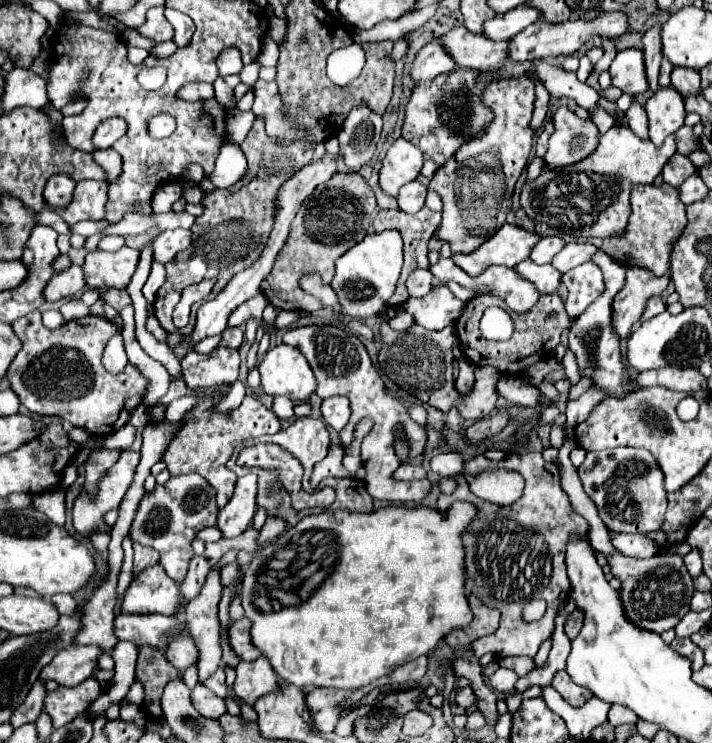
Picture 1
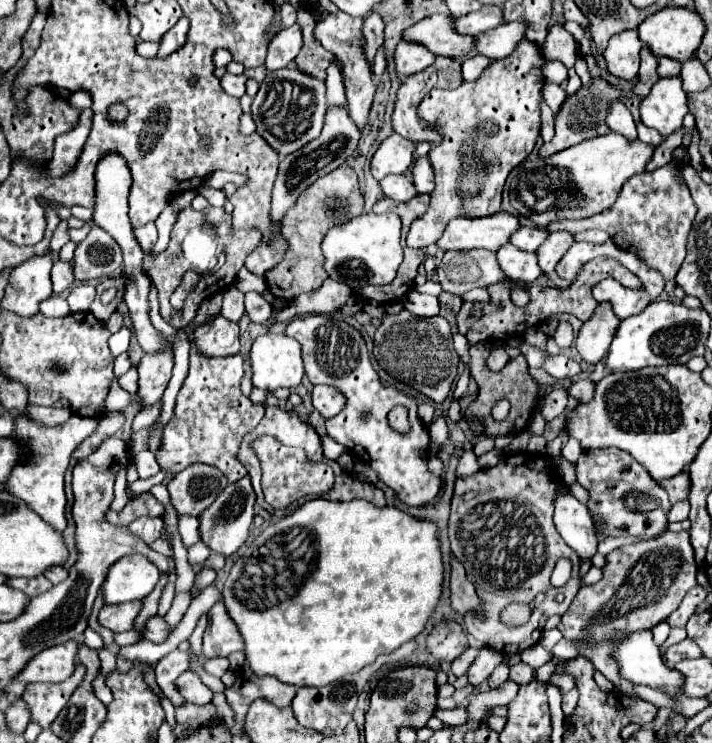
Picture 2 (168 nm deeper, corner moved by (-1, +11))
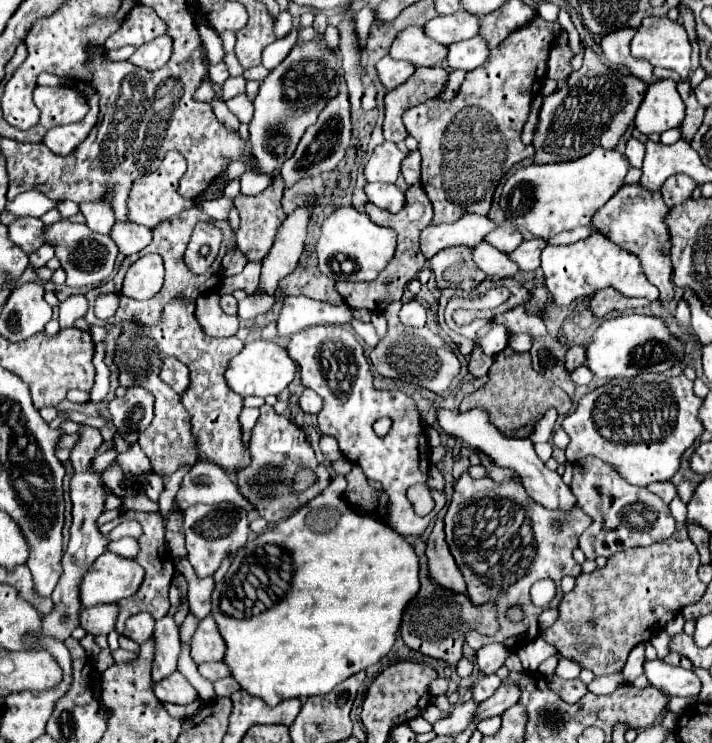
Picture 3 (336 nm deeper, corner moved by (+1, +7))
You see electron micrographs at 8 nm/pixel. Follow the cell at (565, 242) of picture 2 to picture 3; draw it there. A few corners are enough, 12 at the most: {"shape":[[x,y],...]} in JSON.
{"shape":[[528,238],[510,256],[522,270],[540,268],[546,240]]}

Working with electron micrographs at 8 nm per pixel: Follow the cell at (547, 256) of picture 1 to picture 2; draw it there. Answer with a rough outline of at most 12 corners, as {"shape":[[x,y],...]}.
{"shape":[[518,228],[510,244],[520,250],[536,252],[548,236],[542,228]]}

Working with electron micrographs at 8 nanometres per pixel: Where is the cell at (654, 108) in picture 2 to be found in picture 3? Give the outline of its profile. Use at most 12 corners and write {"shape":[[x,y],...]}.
{"shape":[[674,80],[648,86],[634,126],[662,134],[680,126],[684,100]]}

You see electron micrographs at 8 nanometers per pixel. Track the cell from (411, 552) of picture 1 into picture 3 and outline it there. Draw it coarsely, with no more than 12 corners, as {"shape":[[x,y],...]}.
{"shape":[[338,482],[212,592],[224,662],[276,706],[376,664],[414,548]]}

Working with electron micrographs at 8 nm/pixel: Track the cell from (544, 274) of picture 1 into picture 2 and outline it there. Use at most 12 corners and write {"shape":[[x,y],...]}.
{"shape":[[512,244],[496,250],[502,272],[518,282],[534,282],[542,272],[534,252]]}

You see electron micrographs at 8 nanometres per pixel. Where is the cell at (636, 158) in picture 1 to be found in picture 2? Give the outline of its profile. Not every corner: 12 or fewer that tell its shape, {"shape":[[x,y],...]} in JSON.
{"shape":[[610,132],[510,174],[538,228],[600,214],[654,148]]}

